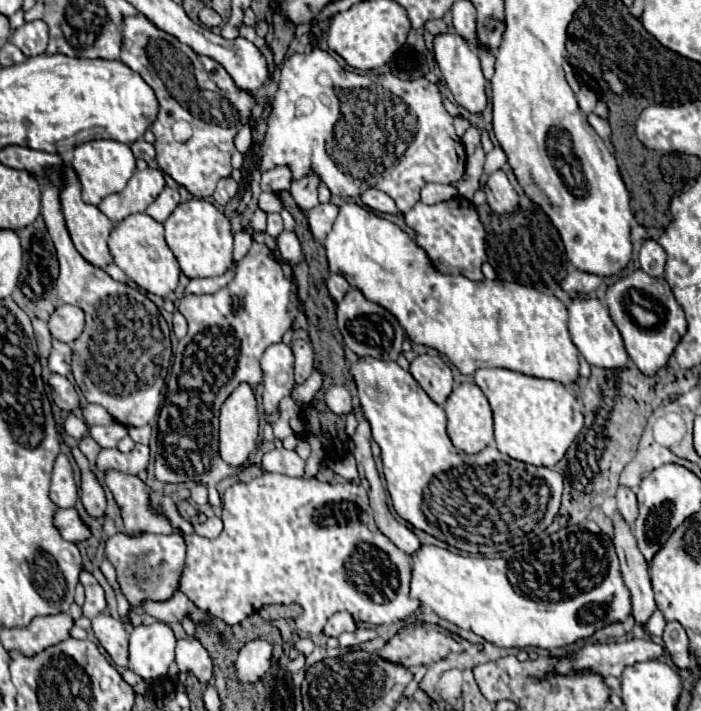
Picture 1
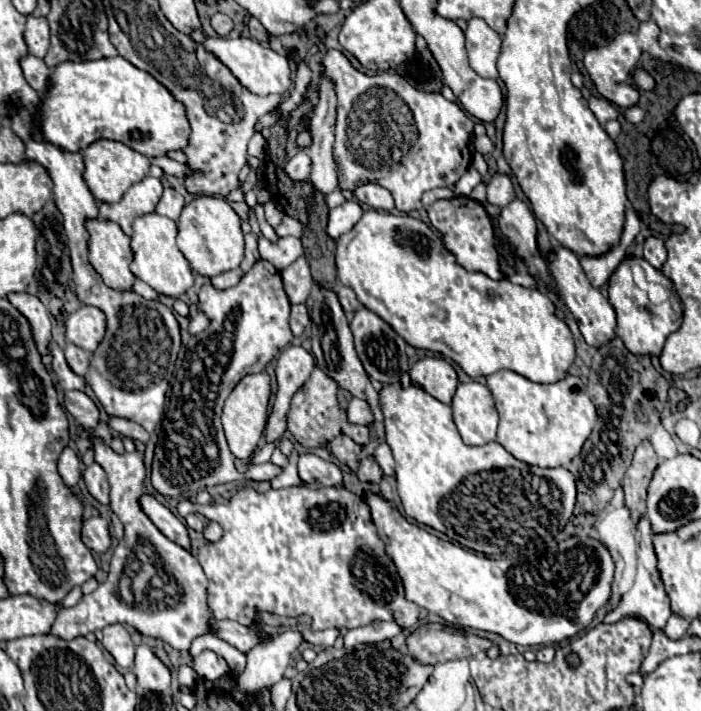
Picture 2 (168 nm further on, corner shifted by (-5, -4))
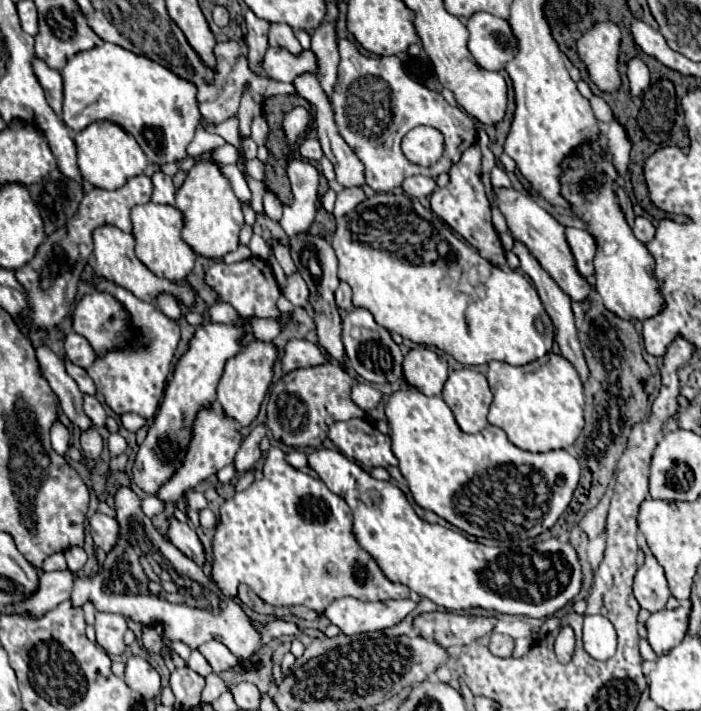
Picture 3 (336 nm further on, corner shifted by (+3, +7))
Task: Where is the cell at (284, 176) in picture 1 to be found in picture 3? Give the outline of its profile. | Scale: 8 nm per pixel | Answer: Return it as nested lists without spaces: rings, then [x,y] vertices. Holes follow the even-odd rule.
[[[309,136],[301,146],[299,146],[299,152],[303,158],[307,160],[319,160],[323,156],[323,150],[321,150],[321,144],[315,136]]]

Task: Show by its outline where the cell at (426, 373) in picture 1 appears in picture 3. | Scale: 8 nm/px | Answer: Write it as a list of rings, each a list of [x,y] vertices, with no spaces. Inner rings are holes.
[[[417,346],[405,356],[403,374],[425,396],[437,396],[447,380],[447,360],[425,346]]]

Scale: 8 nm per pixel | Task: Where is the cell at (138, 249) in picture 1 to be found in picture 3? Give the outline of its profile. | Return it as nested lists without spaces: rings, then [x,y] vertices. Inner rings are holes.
[[[141,204],[131,210],[131,222],[133,222],[133,236],[135,236],[135,256],[159,278],[167,280],[183,280],[195,264],[195,252],[183,244],[181,228],[183,228],[183,212],[179,212],[175,206],[169,204]]]

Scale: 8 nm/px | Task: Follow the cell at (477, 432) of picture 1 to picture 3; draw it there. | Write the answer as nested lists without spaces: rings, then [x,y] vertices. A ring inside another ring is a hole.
[[[471,368],[453,370],[443,386],[443,400],[453,410],[455,420],[463,432],[475,434],[483,430],[491,404],[491,390],[487,378]]]

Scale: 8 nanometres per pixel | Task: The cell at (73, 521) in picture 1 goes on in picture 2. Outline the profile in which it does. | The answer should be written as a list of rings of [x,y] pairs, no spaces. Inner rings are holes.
[[[89,517],[83,519],[81,525],[81,539],[83,543],[97,553],[105,553],[111,545],[111,535],[109,535],[109,521],[103,517]]]

